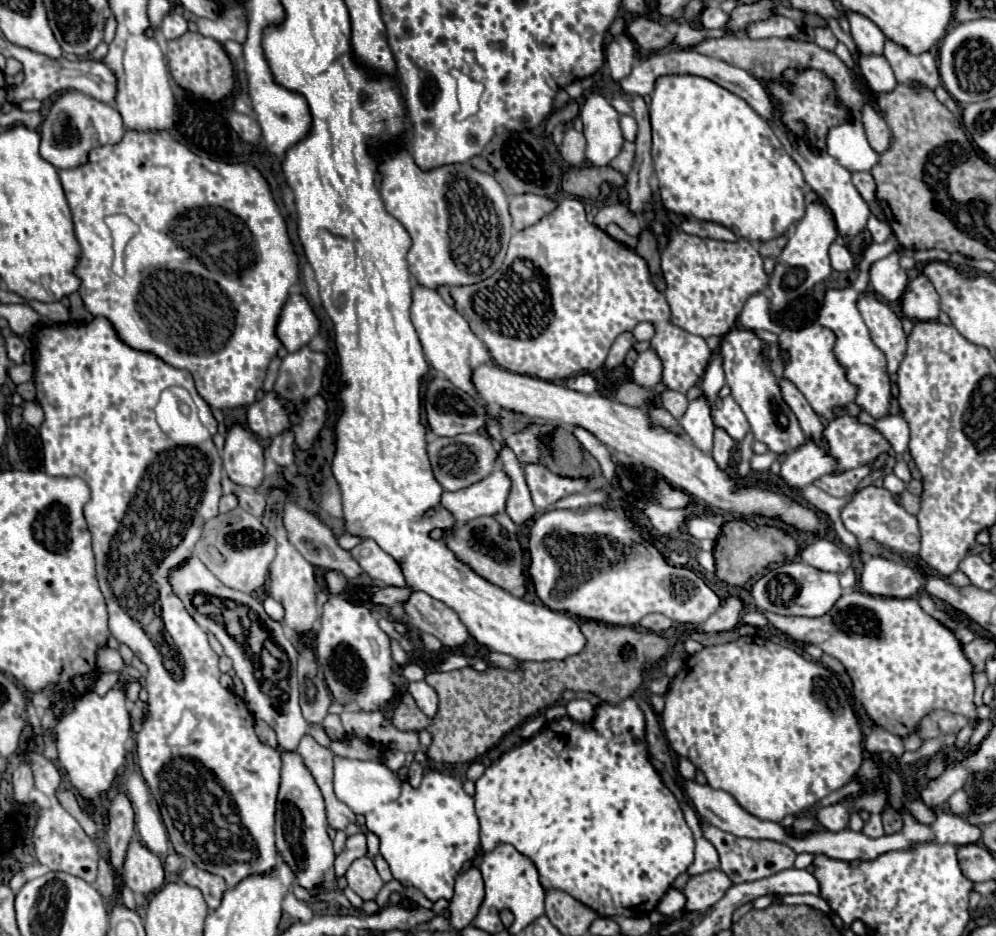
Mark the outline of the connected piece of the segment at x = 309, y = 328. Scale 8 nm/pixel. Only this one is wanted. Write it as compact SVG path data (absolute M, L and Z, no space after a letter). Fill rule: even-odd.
M294 294L284 304L278 320L278 338L288 352L296 352L306 346L320 330L320 320L316 318L312 306L302 294Z

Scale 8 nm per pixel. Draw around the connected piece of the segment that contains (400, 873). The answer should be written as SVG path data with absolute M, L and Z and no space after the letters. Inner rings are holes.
M430 770L430 772L426 772L424 778L422 778L422 784L420 784L418 788L414 788L414 786L408 782L408 774L406 774L406 772L400 774L400 780L402 780L402 792L400 792L398 800L388 802L388 804L384 804L380 810L374 810L374 812L366 814L366 830L372 832L372 834L376 834L376 836L380 838L380 854L382 854L382 858L388 862L388 866L390 866L390 870L392 870L392 876L394 876L402 886L418 888L430 902L438 902L440 898L446 898L446 900L450 902L452 896L454 896L454 880L456 880L458 872L460 872L462 866L476 854L476 828L478 828L478 818L476 818L476 814L474 814L474 798L464 792L462 782L460 782L458 778L454 778L452 774L448 774L448 772L444 772L444 770Z

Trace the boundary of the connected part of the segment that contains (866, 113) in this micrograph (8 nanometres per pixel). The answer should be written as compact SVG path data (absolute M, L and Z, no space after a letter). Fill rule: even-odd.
M870 102L864 104L862 108L862 122L864 122L864 128L866 128L866 134L868 134L868 140L872 142L872 148L876 152L884 152L888 150L890 146L890 130L882 118L882 114L876 110L876 106L872 106Z

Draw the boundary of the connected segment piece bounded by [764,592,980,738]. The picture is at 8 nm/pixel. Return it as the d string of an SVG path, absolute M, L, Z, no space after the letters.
M848 592L836 606L820 618L800 618L800 616L778 616L764 612L768 622L780 632L792 636L798 642L820 646L826 654L838 658L854 684L854 696L872 718L872 722L886 732L906 738L914 734L930 712L946 710L952 714L962 714L968 722L980 722L978 706L974 704L974 668L962 650L962 642L944 624L928 616L916 598L880 598L866 592Z

